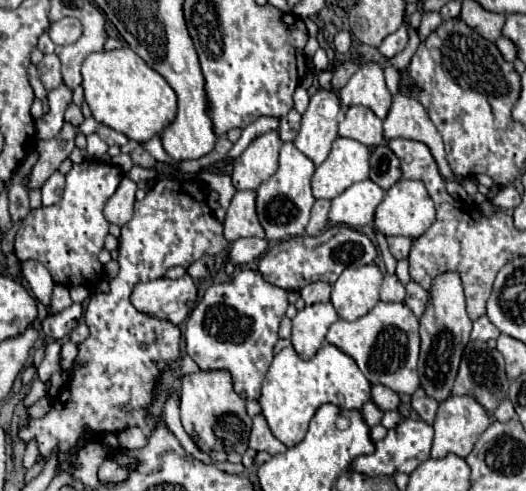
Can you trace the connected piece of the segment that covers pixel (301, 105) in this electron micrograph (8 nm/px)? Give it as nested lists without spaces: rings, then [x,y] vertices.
[[[297,87],[297,91],[293,93],[293,107],[299,111],[299,113],[303,113],[305,109],[307,109],[307,105],[309,105],[309,95],[307,95],[307,91],[303,89],[303,87]]]

